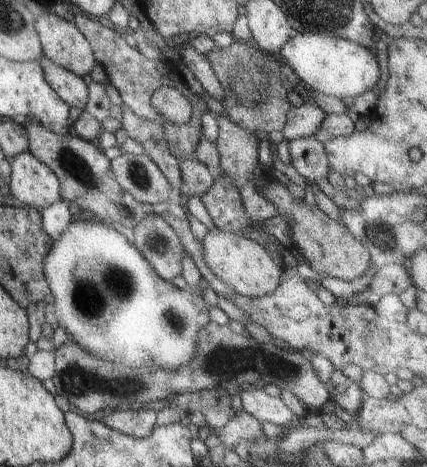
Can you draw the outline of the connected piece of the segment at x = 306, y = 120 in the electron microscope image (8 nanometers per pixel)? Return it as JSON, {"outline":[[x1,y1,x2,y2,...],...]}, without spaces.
{"outline":[[302,101,299,107,291,107,285,114,285,123,281,130,283,139,291,141,313,135,325,115,320,107,306,101]]}

